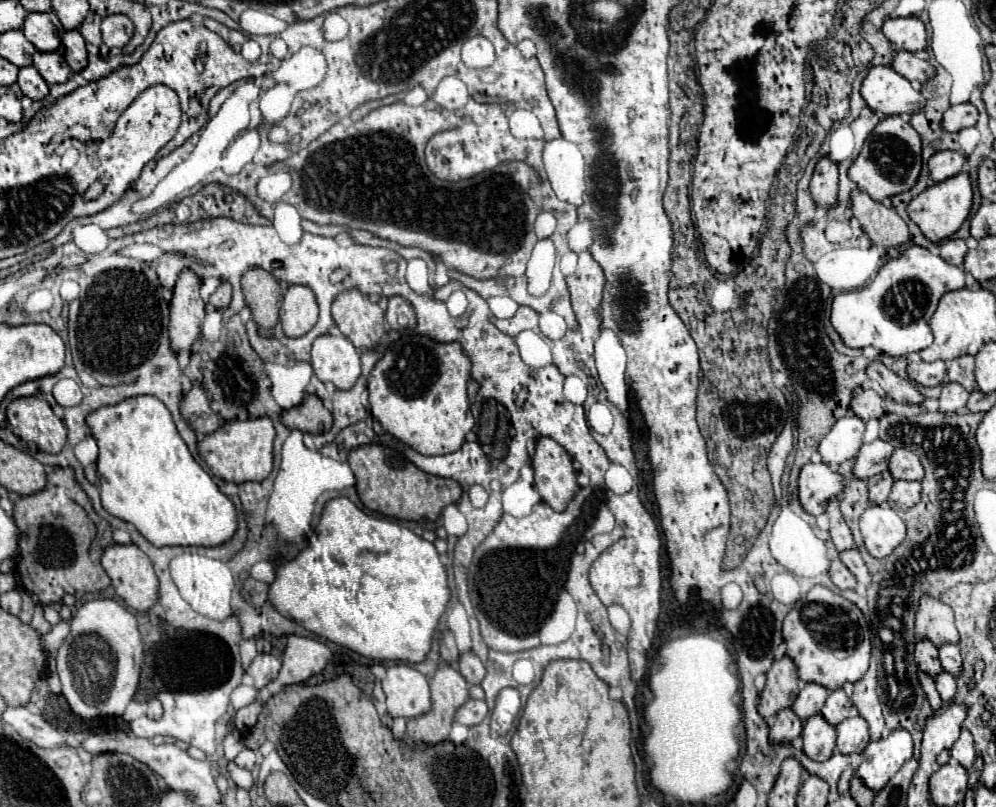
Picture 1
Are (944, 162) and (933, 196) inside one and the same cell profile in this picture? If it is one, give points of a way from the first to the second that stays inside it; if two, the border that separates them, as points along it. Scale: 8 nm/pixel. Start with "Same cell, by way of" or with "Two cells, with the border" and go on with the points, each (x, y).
Two cells, with the border (933, 182), (940, 183), (940, 181), (946, 181), (946, 179), (950, 179), (950, 177), (954, 177), (954, 175), (958, 175), (958, 173), (965, 170)

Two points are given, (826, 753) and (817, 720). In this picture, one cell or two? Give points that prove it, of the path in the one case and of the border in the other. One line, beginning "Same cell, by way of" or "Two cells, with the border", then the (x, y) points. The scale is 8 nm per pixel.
Same cell, by way of (825, 736)

